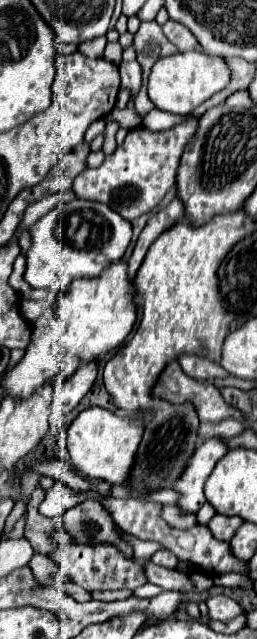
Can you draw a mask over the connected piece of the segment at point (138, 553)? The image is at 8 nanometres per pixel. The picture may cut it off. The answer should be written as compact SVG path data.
M121 532L123 534L123 538L133 546L133 550L135 550L135 560L139 560L139 562L143 562L143 560L149 560L157 550L163 550L165 546L161 546L159 542L145 542L145 540L137 540L135 536L129 536L129 534L125 534L125 532Z

